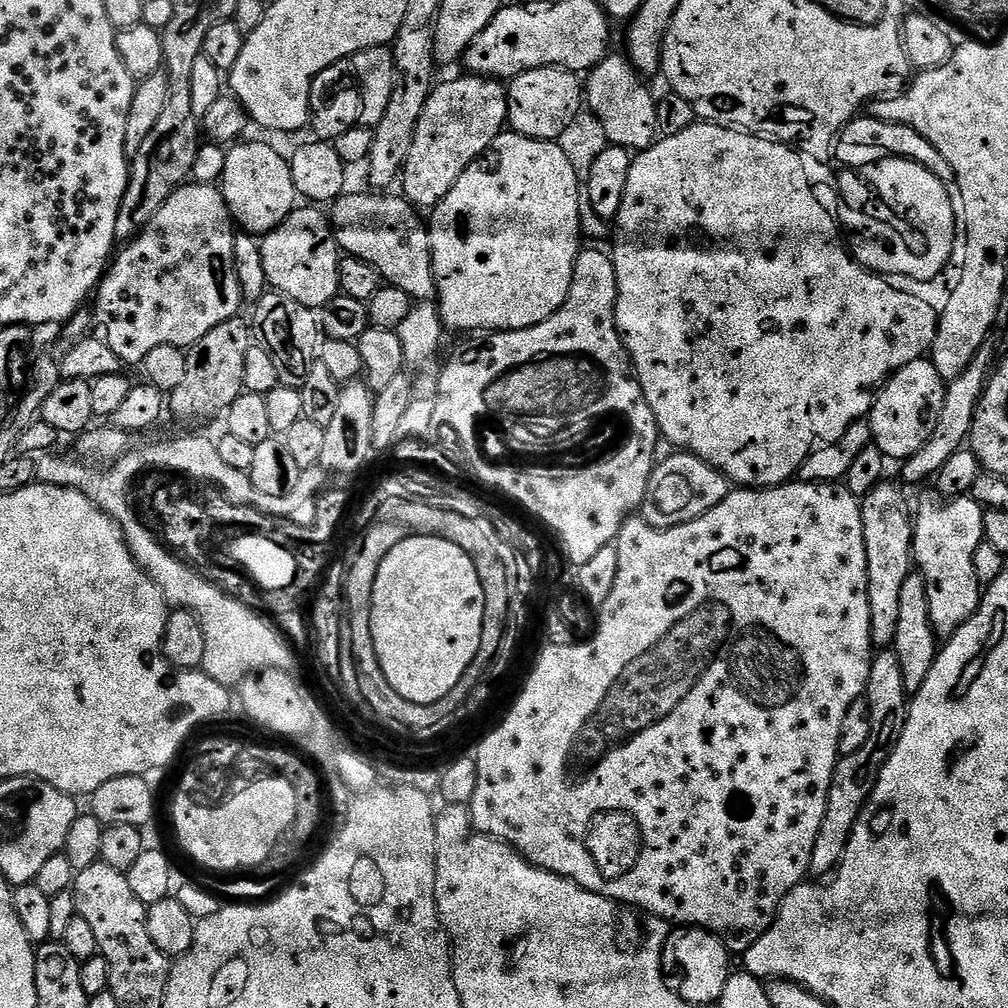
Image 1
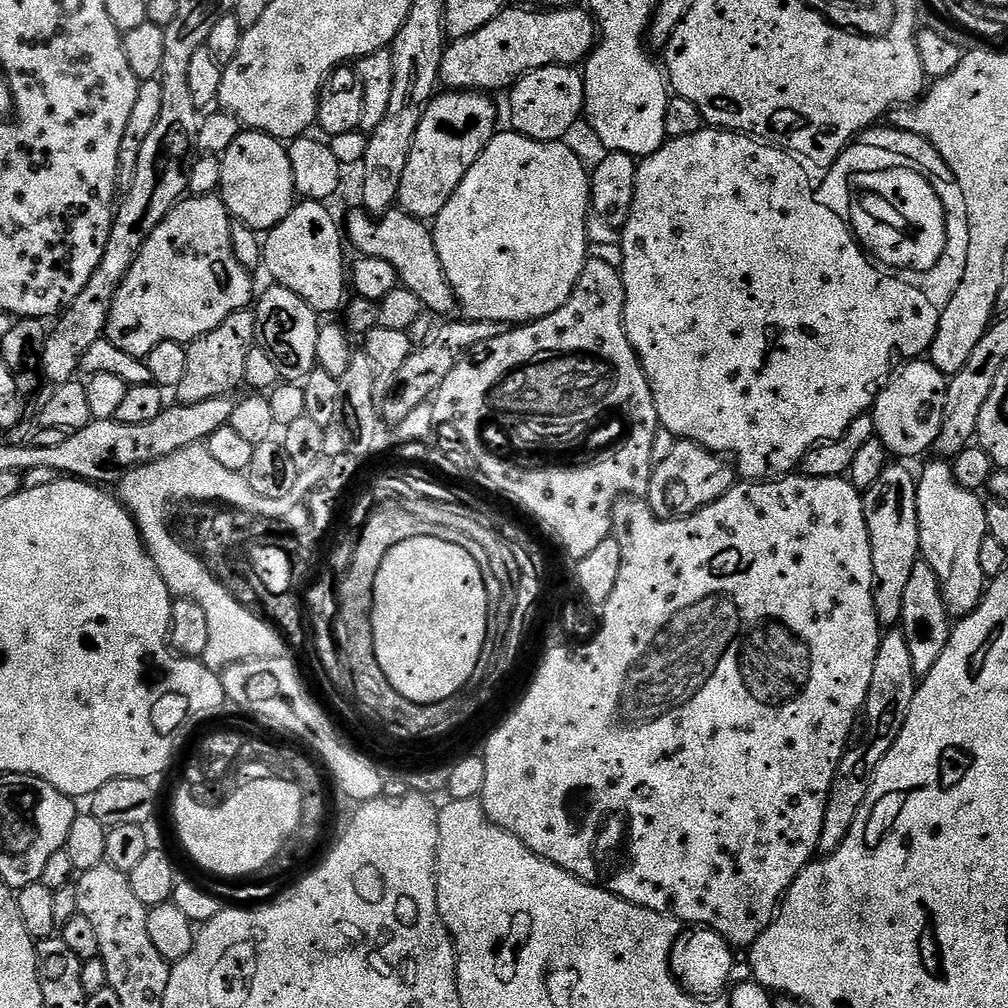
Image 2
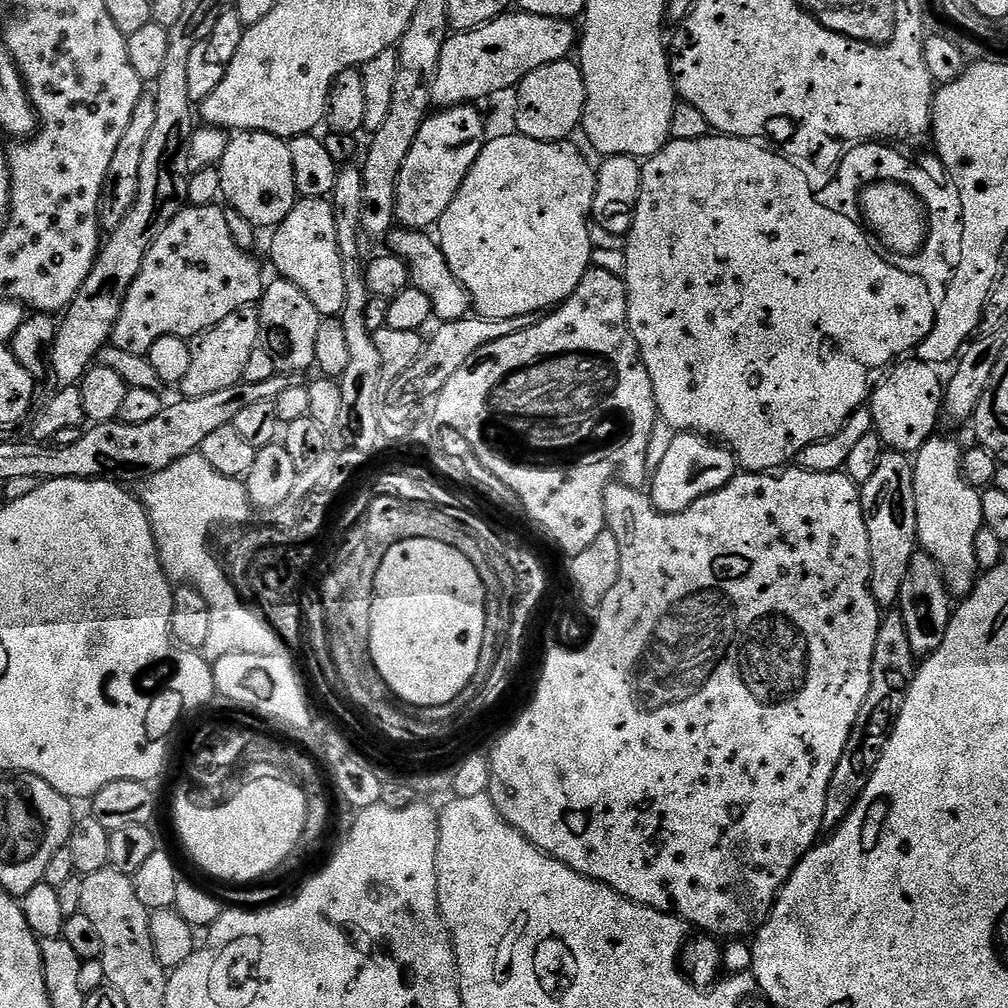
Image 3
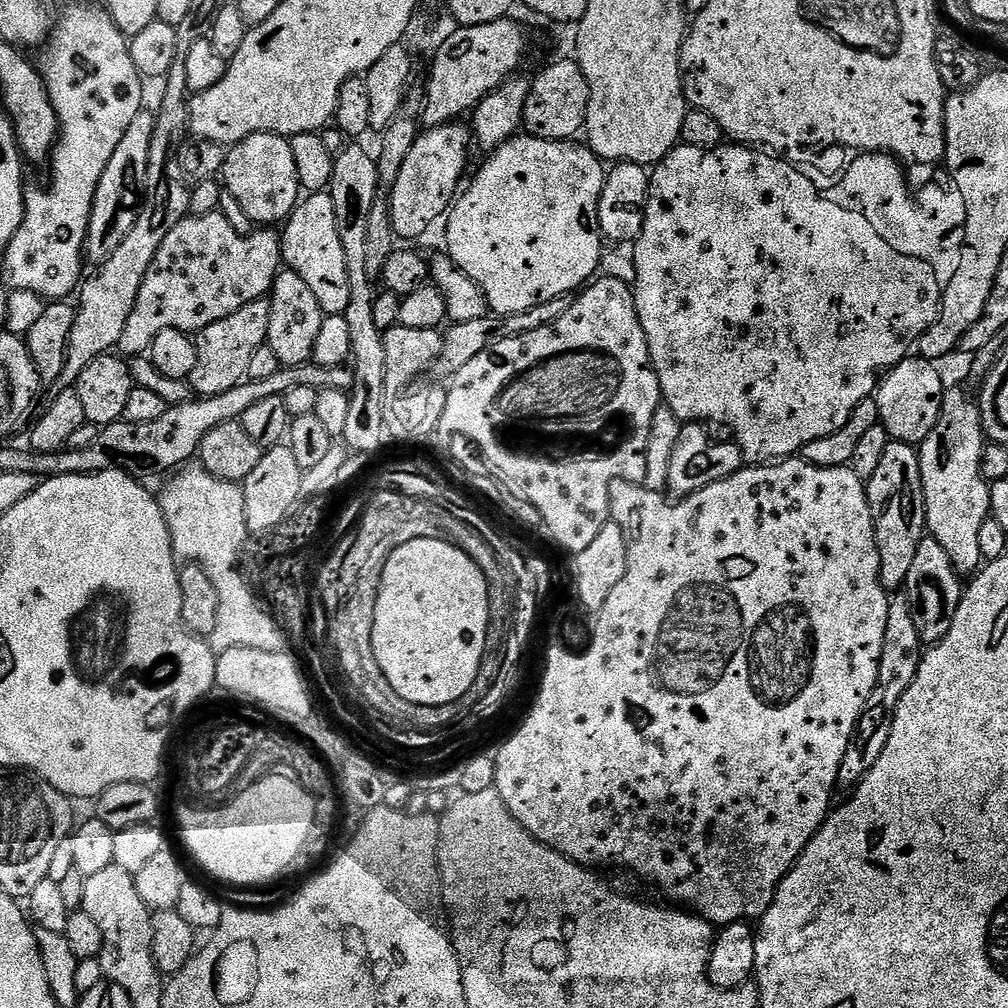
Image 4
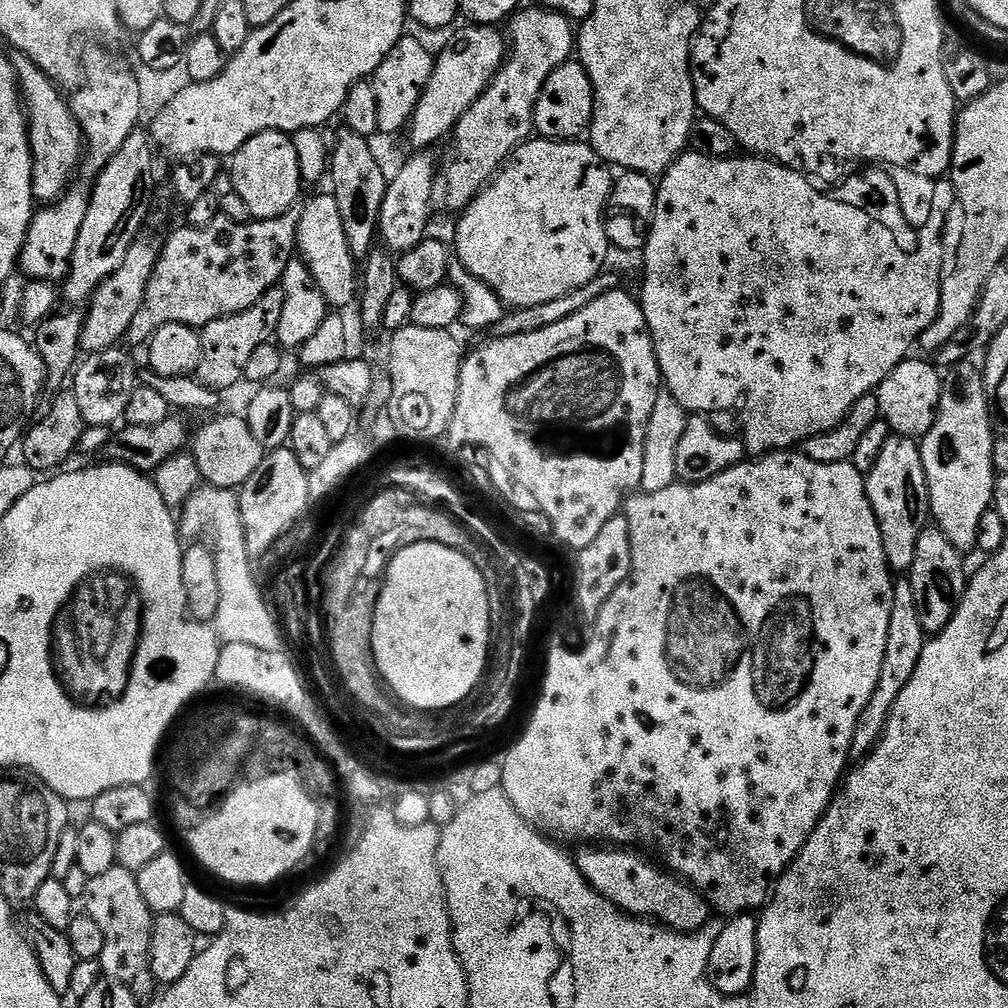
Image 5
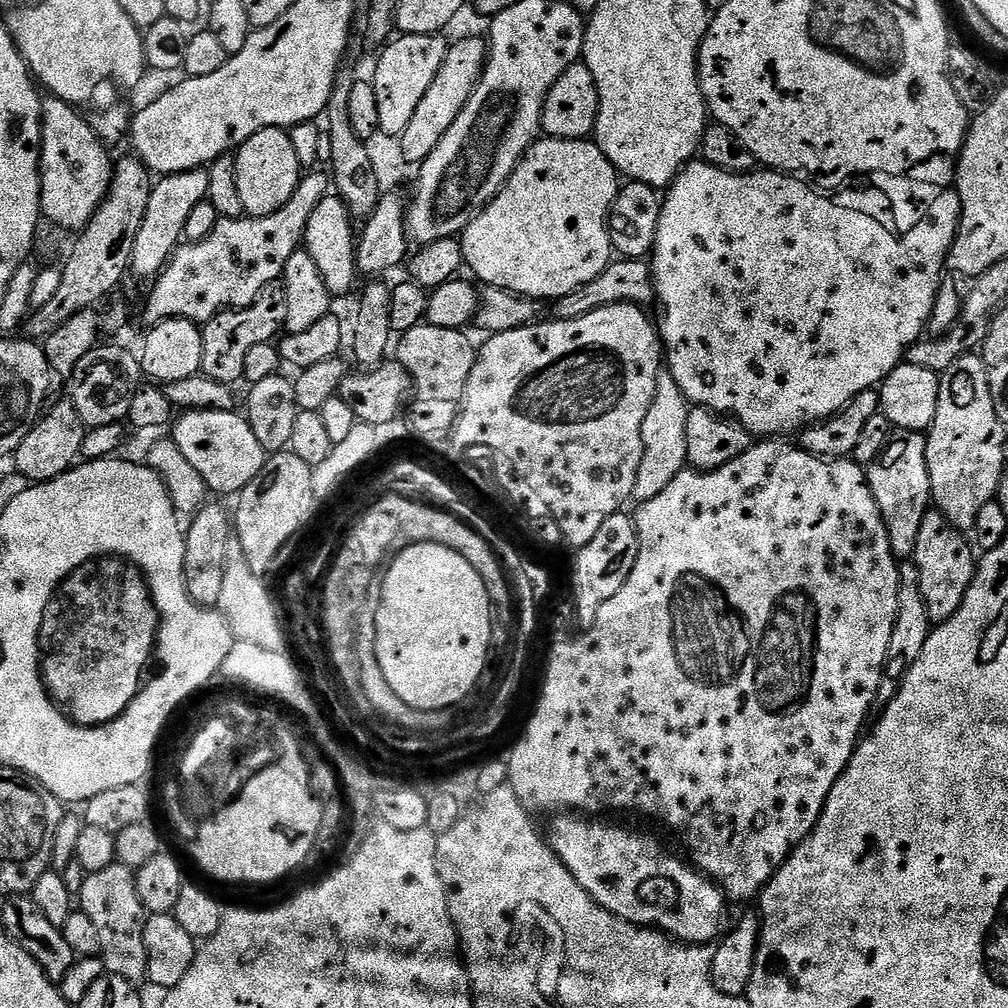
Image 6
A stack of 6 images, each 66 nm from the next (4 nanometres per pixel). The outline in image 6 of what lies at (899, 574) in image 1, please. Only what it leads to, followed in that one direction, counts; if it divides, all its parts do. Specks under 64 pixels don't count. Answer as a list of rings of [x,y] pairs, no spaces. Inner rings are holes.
[[[893,431],[892,441],[884,447],[878,459],[866,468],[868,485],[878,502],[880,516],[888,531],[890,550],[898,558],[915,557],[918,530],[922,530],[922,518],[926,518],[932,504],[930,474],[924,457],[927,445],[925,433]]]

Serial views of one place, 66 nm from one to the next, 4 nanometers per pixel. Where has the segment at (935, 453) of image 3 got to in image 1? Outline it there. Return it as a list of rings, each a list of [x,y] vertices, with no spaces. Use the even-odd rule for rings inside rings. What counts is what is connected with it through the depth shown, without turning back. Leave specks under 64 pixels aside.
[[[971,495],[924,500],[915,513],[912,555],[926,581],[931,622],[937,637],[953,636],[978,610],[982,586],[974,574],[974,550],[984,539],[985,509]]]

